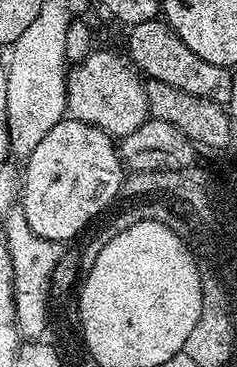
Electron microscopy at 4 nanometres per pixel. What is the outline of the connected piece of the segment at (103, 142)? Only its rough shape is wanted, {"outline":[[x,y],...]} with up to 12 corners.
{"outline":[[65,117],[27,156],[22,214],[59,244],[111,199],[106,135]]}

